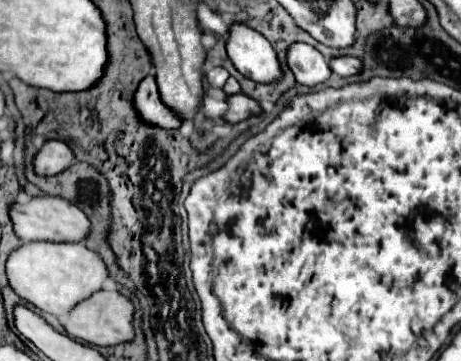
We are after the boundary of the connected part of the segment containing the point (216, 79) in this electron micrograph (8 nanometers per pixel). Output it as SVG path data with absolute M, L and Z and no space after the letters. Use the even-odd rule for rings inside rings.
M213 67L213 69L205 75L205 79L207 79L207 83L209 83L211 87L223 87L225 81L227 81L227 77L229 77L229 73L227 73L227 69L223 69L223 67Z

